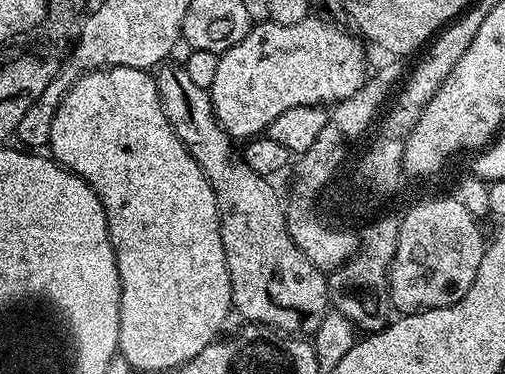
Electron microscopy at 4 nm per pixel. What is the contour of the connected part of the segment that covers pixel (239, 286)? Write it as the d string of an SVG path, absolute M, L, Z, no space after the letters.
M164 64L155 71L156 87L162 104L162 112L166 112L166 120L170 120L170 128L182 140L182 144L194 156L194 160L202 168L212 185L212 191L220 213L220 235L224 259L230 272L230 288L235 313L244 317L243 321L258 326L269 326L285 336L312 336L322 324L324 317L330 312L330 295L325 271L320 270L294 244L288 235L288 216L286 206L280 203L280 194L271 185L269 179L263 178L254 168L250 168L232 151L234 139L218 124L216 113L212 107L212 95L192 79L192 74L180 64Z

